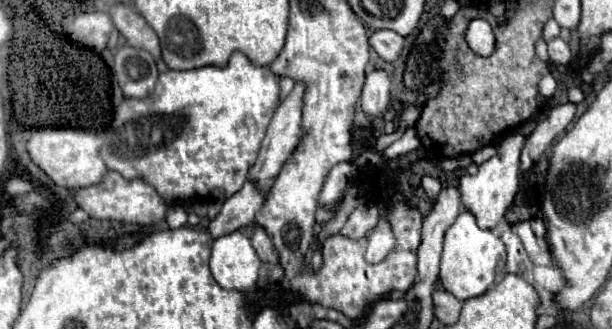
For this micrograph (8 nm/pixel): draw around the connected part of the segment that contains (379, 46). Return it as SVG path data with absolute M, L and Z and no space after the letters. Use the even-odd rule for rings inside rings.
M378 29L368 37L368 43L374 47L374 51L384 59L384 61L394 61L404 45L404 37L390 29Z

